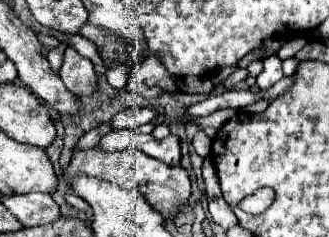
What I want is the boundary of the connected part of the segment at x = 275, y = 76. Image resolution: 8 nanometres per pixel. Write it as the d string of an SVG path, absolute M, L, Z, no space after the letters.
M271 55L271 57L263 59L263 73L257 77L259 89L269 89L269 87L275 85L281 77L283 77L281 59L279 59L277 55Z

